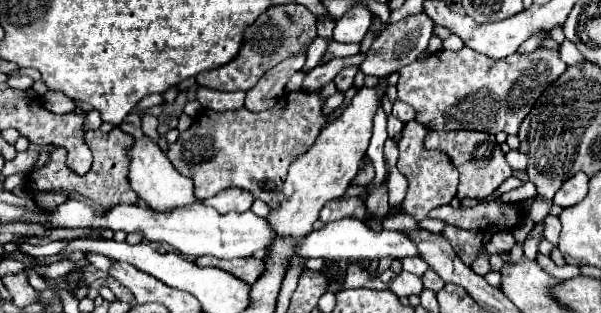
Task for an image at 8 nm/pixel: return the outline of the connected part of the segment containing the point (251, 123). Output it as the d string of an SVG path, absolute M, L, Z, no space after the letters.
M317 89L283 93L275 107L259 113L245 107L223 113L205 109L195 123L179 135L179 141L169 147L167 157L181 175L195 181L195 195L199 199L209 199L223 189L239 187L247 189L255 199L265 201L271 209L277 209L277 205L281 205L277 195L283 189L289 163L311 147L333 115L323 113L323 105L325 99L321 99L321 89Z

